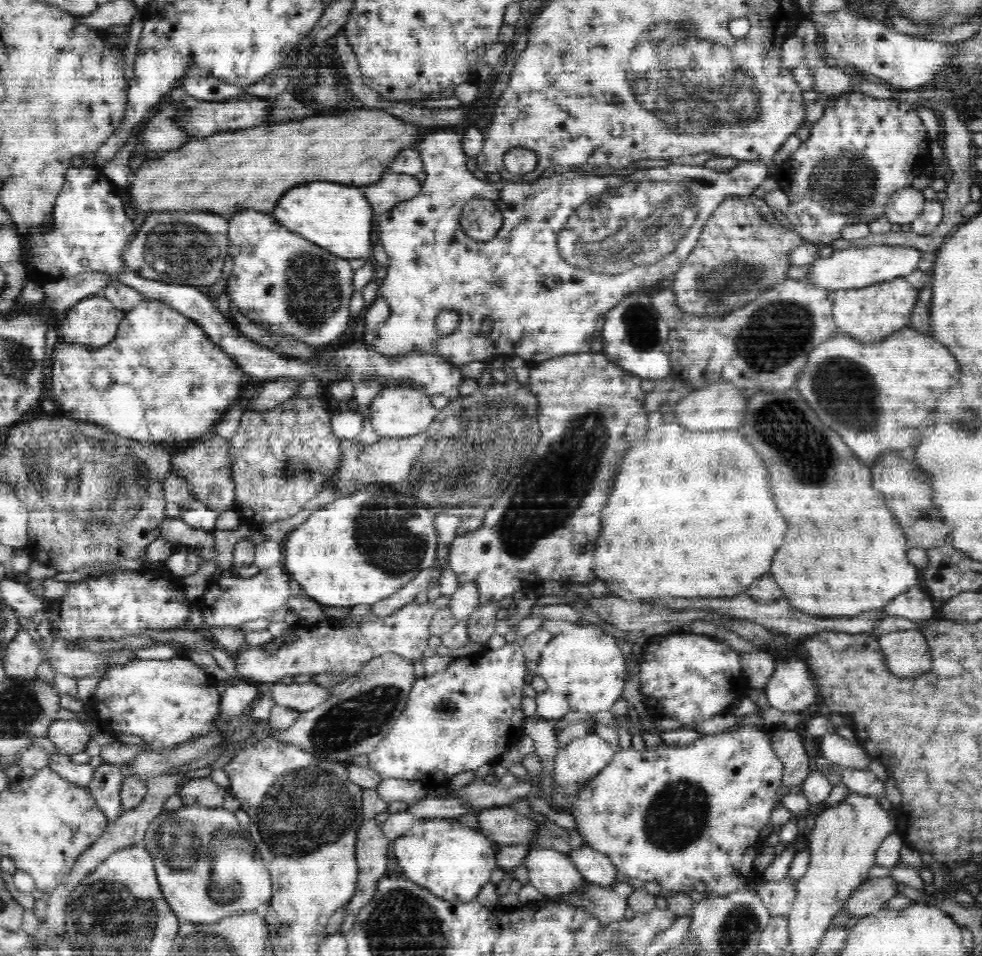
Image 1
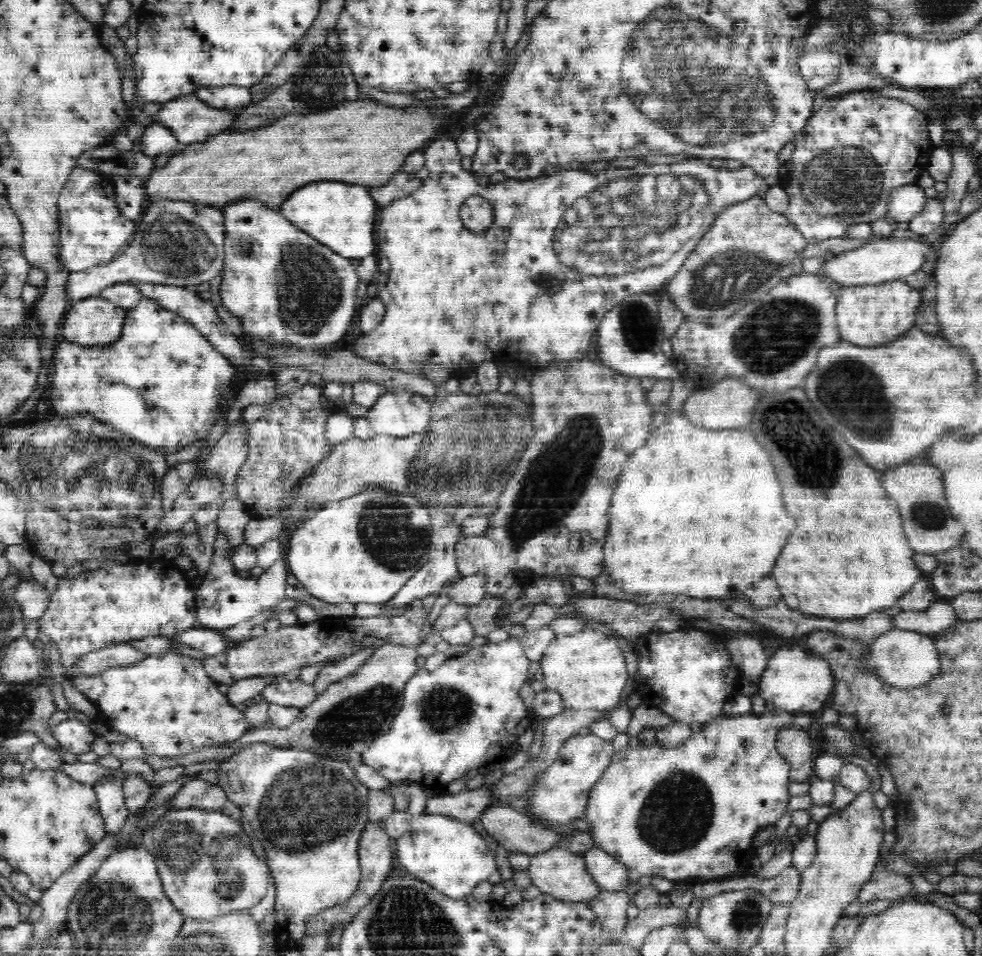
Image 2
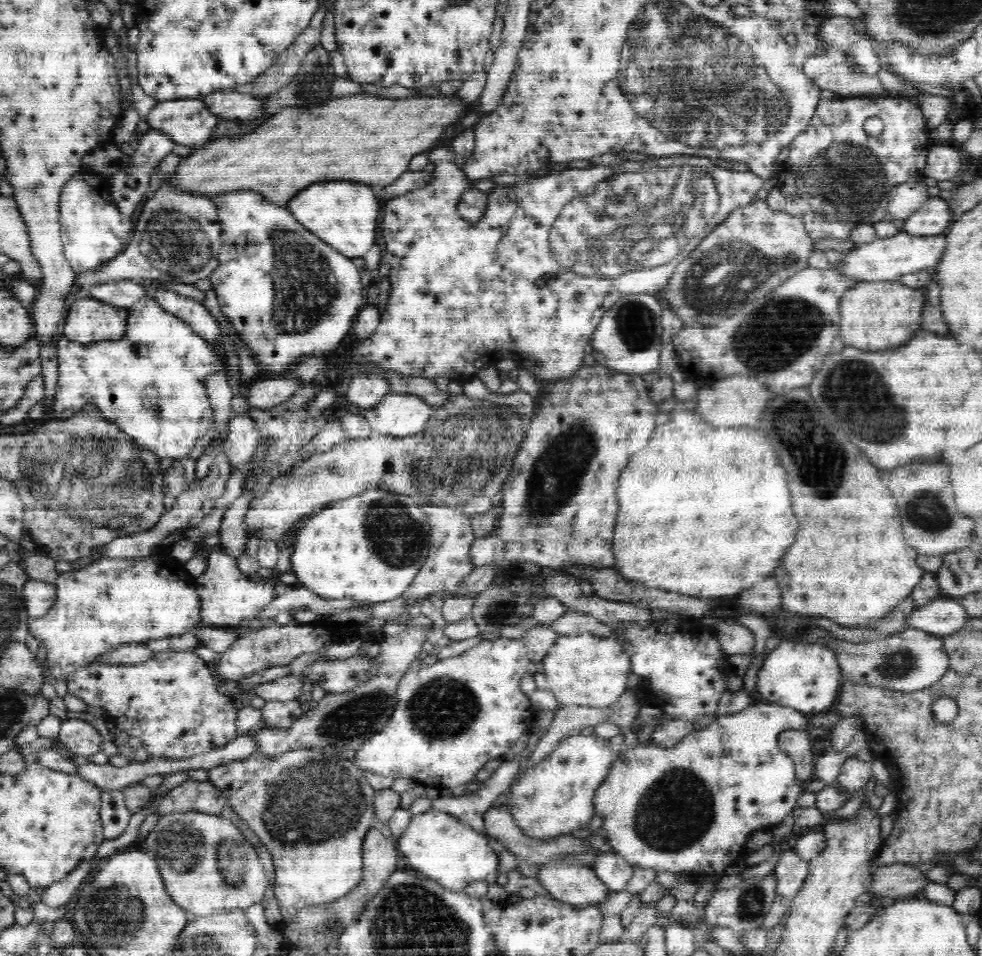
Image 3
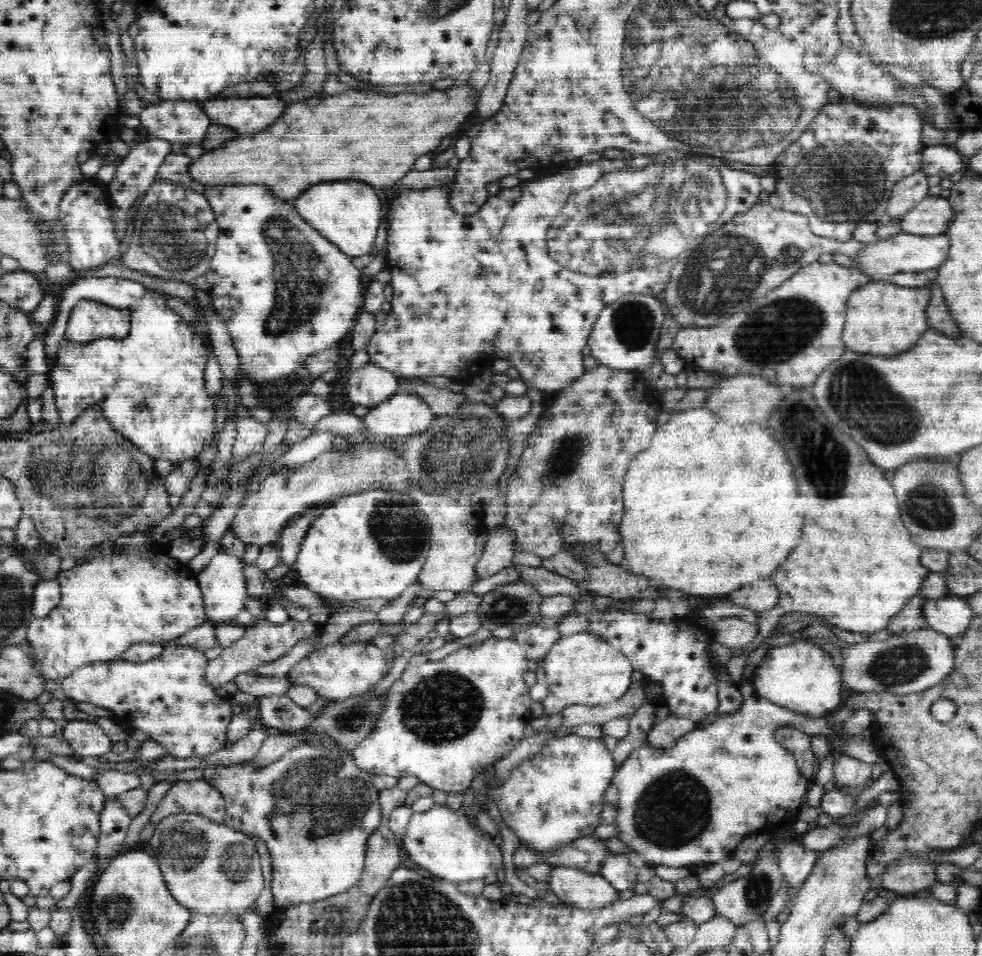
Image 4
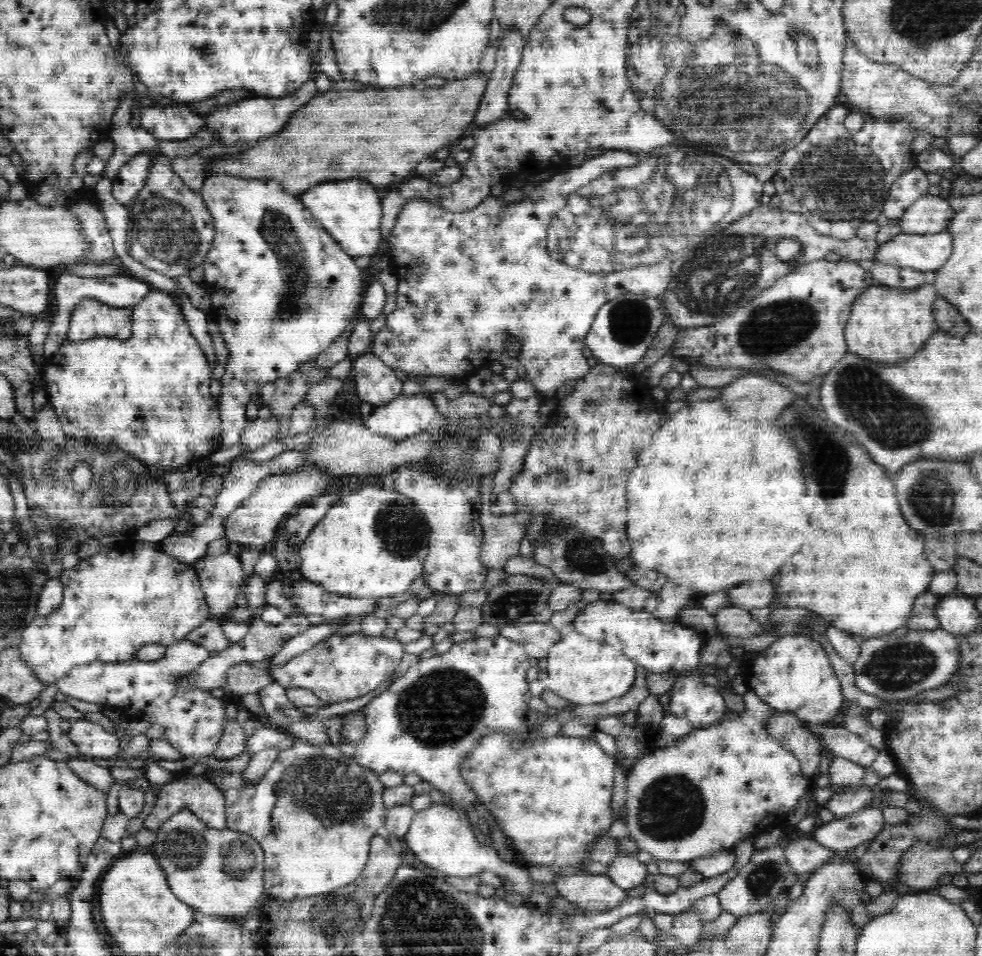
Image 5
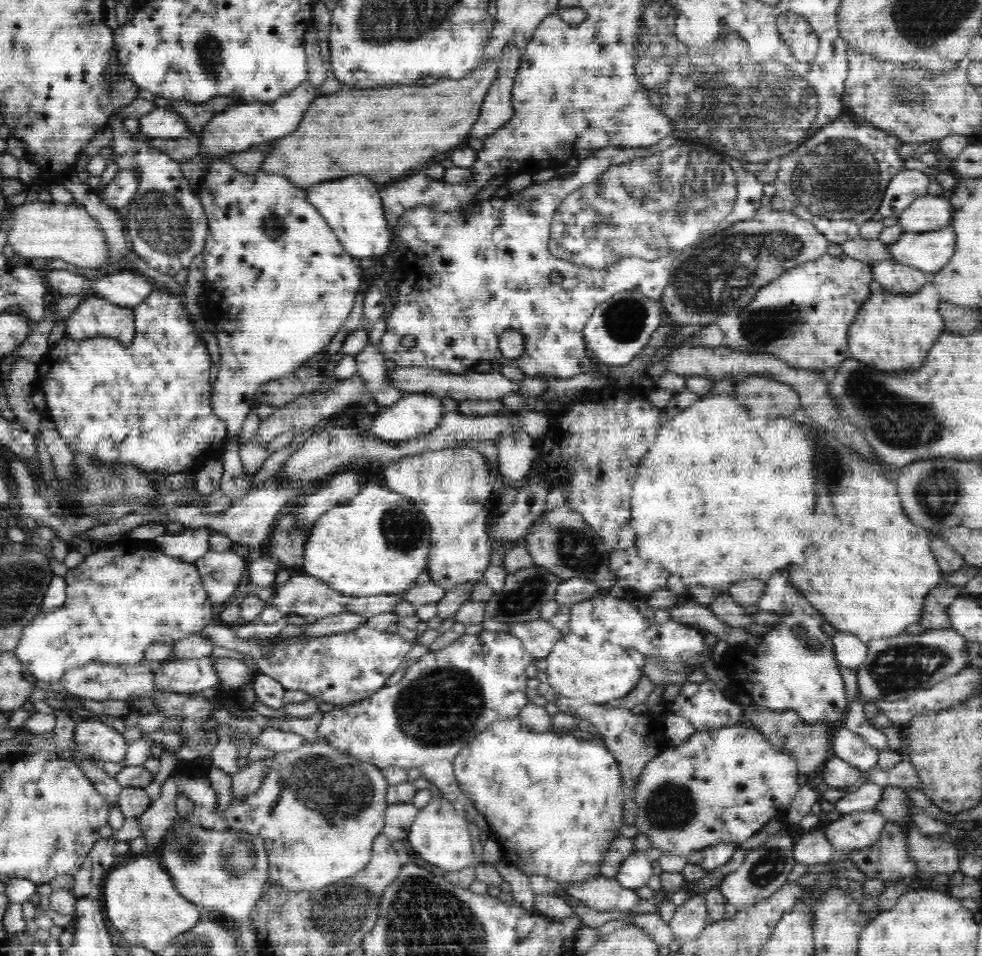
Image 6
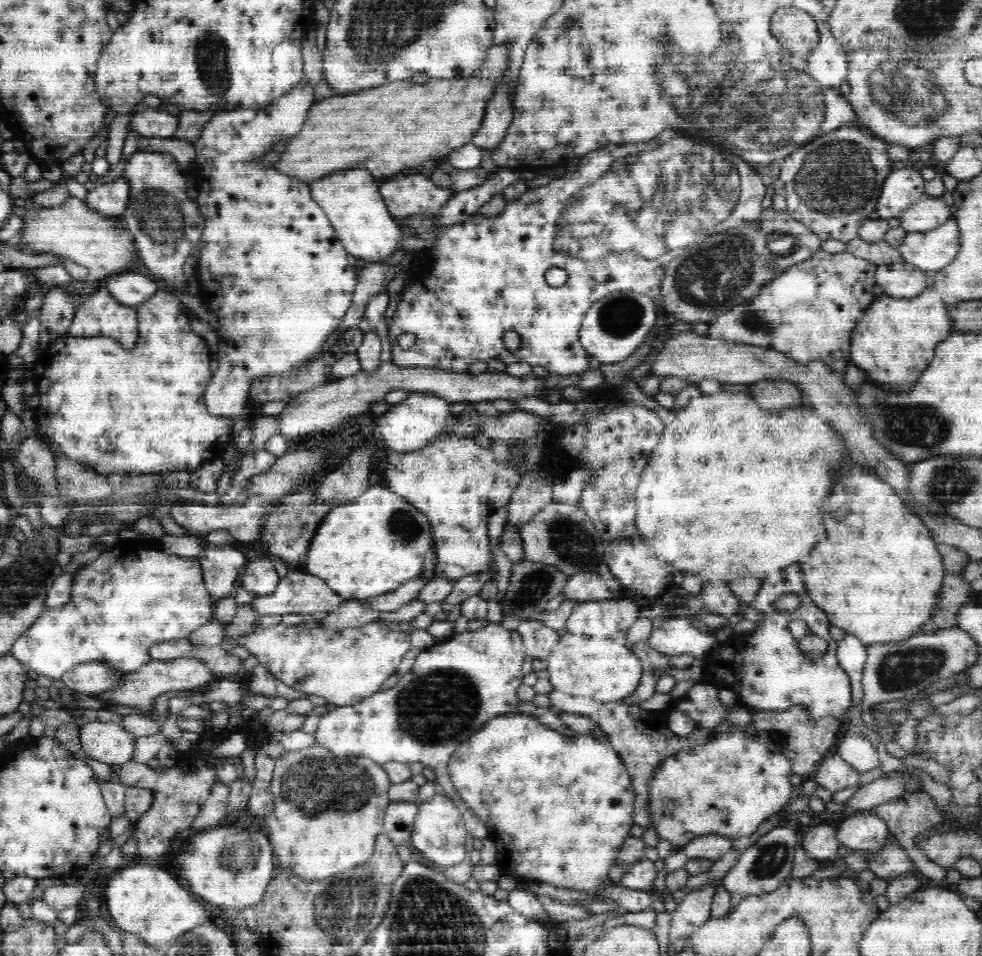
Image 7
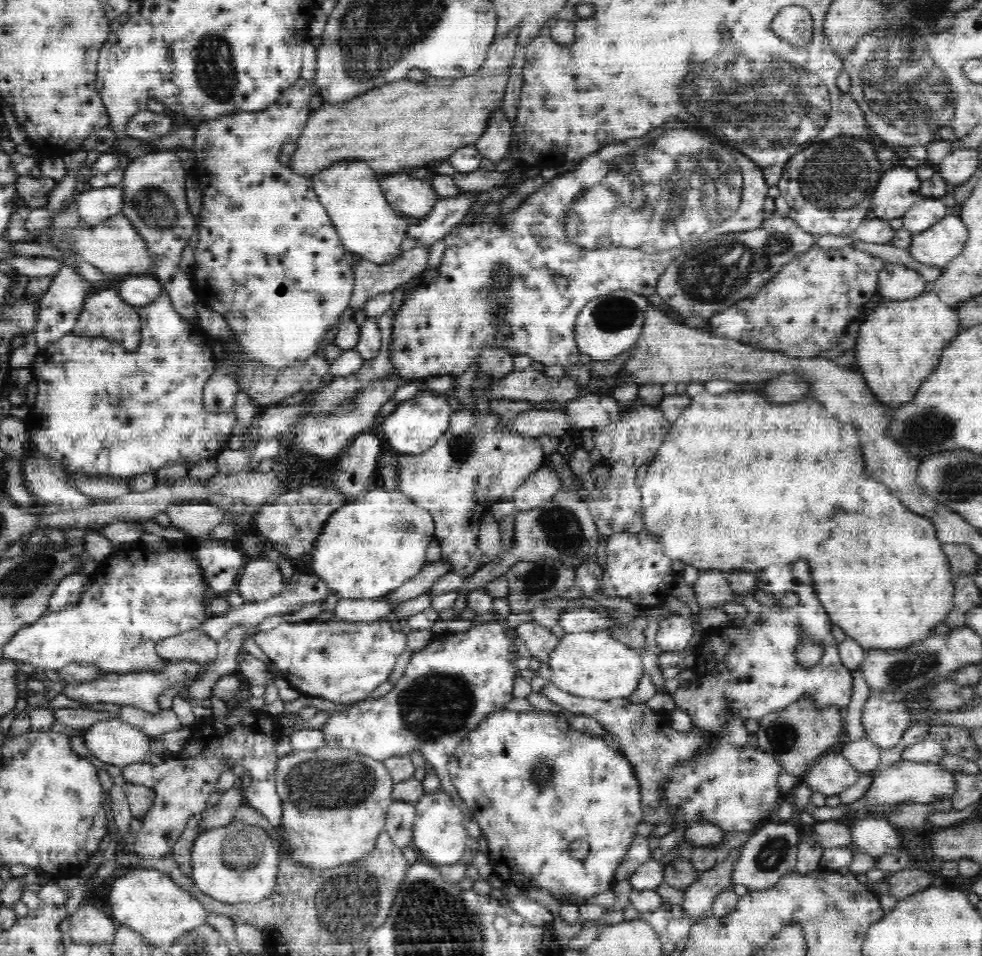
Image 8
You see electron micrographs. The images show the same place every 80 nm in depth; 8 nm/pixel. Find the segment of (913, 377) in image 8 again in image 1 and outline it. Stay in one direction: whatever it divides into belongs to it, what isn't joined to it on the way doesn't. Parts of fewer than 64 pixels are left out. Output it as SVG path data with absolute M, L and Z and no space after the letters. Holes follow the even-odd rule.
M905 277L864 288L837 290L833 300L833 315L838 333L844 333L860 342L878 342L888 334L908 326L908 314L912 312L916 298L919 298L919 289L907 282Z

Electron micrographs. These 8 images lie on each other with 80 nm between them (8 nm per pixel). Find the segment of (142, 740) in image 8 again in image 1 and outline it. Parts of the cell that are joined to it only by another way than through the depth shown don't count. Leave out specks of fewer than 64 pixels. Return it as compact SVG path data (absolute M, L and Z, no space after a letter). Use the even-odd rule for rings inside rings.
M55 719L47 730L47 737L53 742L60 755L70 756L84 751L90 740L89 727L76 719Z

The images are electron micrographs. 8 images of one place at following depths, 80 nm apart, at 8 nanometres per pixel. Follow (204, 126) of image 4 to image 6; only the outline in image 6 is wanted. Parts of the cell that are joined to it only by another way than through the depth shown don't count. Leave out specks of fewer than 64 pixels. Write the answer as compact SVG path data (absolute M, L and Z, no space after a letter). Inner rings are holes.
M156 107L138 120L140 134L149 139L187 138L191 134L188 131L186 119L171 109Z

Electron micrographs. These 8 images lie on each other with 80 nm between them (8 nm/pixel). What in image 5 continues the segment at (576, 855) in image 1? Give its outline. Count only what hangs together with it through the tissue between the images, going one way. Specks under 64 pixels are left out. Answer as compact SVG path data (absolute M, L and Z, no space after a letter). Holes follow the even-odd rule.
M634 854L618 855L608 867L606 876L620 888L629 889L642 885L648 876L644 863L641 863Z

